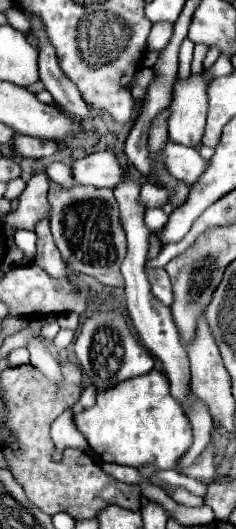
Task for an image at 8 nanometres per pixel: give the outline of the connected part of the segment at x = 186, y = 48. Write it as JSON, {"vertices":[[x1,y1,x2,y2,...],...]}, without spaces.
{"vertices":[[185,38,179,52,179,76,189,76,191,60,193,60,193,44,189,38]]}

